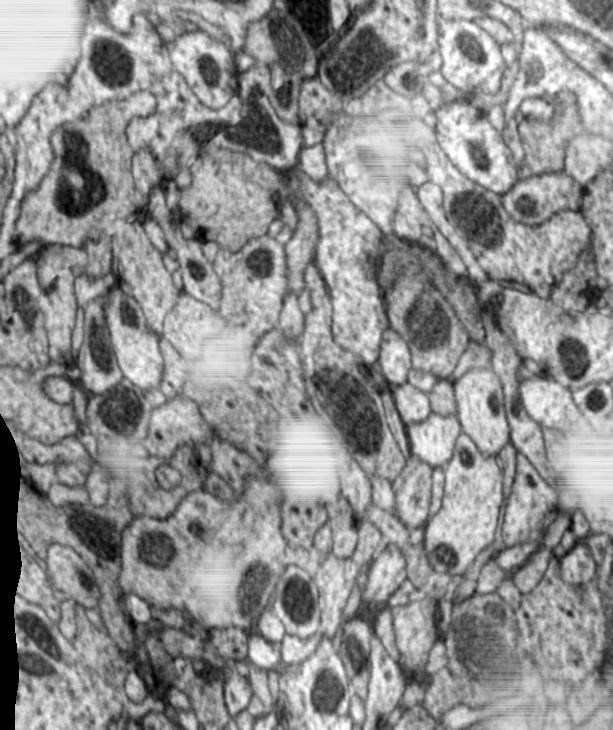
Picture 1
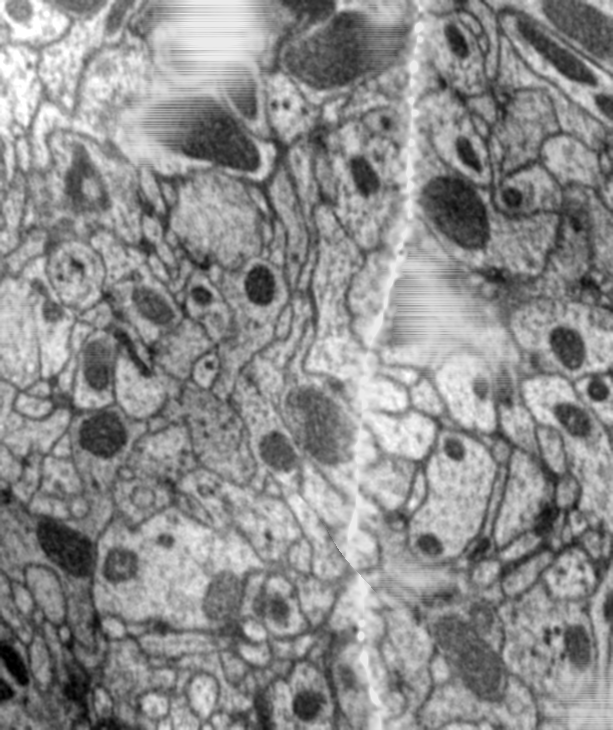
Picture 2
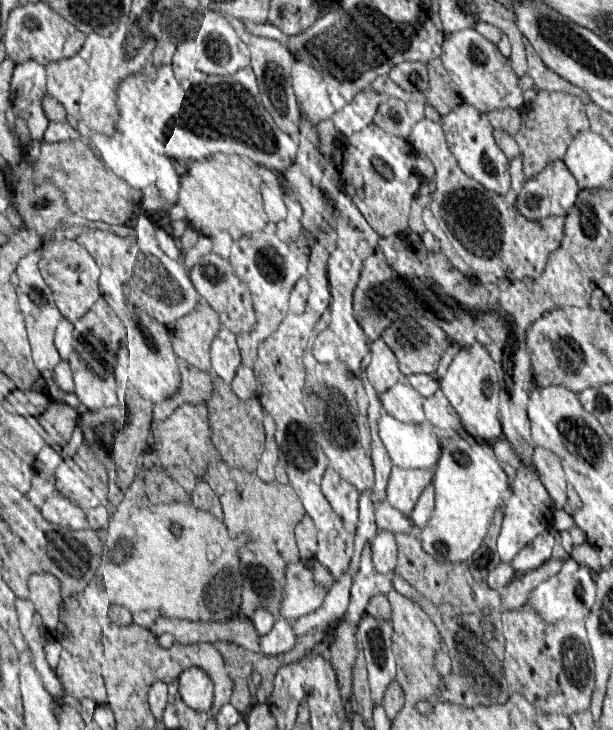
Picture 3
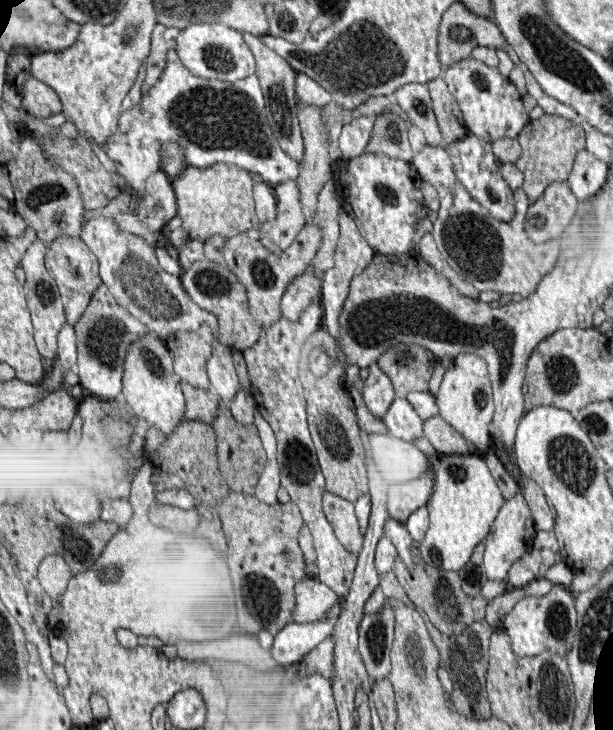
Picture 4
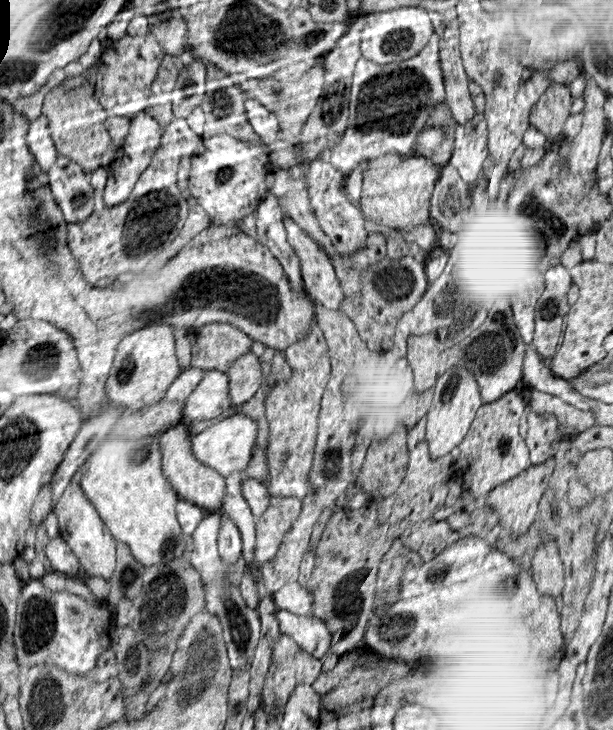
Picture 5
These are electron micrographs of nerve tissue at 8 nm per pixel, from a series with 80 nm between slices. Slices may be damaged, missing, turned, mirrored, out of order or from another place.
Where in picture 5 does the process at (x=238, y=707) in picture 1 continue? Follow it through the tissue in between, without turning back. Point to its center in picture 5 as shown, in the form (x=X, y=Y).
(x=415, y=726)

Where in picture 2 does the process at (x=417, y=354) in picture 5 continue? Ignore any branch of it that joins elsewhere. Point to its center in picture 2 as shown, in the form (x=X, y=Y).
(x=179, y=349)

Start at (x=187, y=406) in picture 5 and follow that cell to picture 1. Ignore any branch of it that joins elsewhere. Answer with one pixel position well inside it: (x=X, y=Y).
(x=414, y=406)

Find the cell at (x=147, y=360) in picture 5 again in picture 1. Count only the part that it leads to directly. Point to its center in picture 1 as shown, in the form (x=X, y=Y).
(x=481, y=412)

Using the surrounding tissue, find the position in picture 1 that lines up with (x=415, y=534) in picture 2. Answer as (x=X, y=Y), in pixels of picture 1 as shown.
(x=437, y=541)

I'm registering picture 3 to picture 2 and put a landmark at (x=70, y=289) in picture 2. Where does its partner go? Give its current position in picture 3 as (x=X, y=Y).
(x=63, y=288)

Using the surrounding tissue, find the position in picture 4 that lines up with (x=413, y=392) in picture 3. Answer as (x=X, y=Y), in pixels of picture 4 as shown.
(x=406, y=410)

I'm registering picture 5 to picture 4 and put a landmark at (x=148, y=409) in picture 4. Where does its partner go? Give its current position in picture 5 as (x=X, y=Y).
(x=462, y=421)

